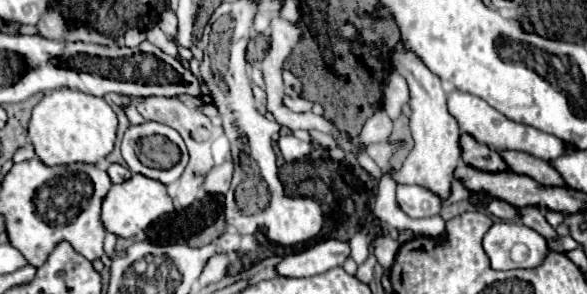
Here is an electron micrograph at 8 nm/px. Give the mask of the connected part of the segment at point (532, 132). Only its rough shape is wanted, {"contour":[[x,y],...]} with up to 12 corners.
{"contour":[[455,90],[461,132],[495,152],[521,150],[549,162],[565,142],[513,122],[485,100]]}

